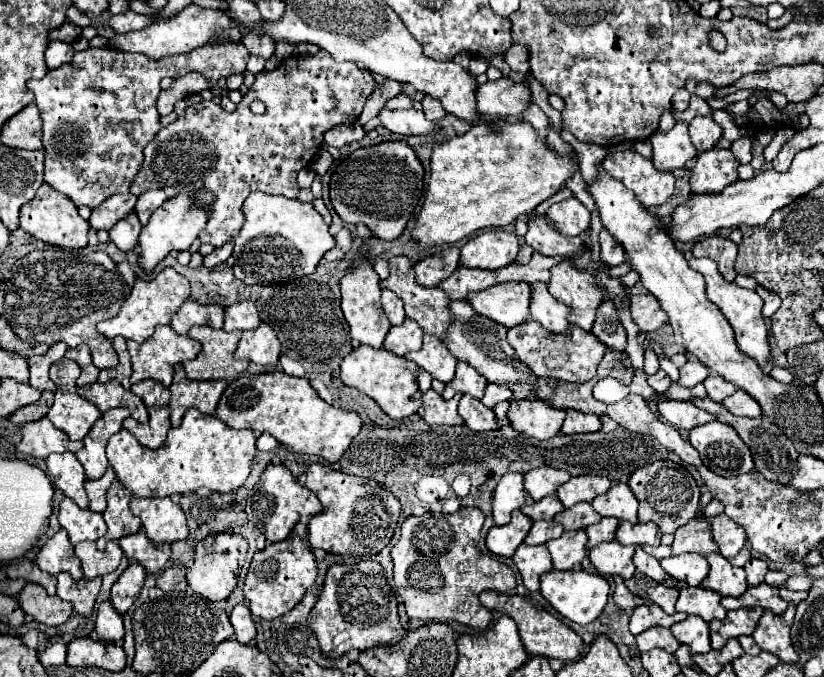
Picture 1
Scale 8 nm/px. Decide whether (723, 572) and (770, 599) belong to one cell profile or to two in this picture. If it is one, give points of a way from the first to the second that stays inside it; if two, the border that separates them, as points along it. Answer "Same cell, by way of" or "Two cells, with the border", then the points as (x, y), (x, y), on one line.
Two cells, with the border (722, 596), (740, 597), (748, 589), (748, 586)

